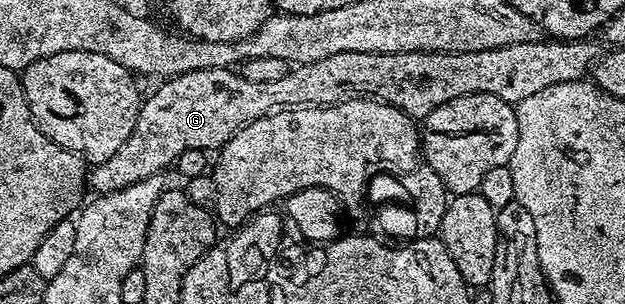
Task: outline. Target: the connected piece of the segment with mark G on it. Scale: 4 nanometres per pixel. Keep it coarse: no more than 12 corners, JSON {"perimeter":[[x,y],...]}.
{"perimeter":[[590,39],[465,53],[342,51],[247,81],[186,71],[143,98],[96,195],[219,151],[278,109],[345,95],[423,119],[583,81]]}

